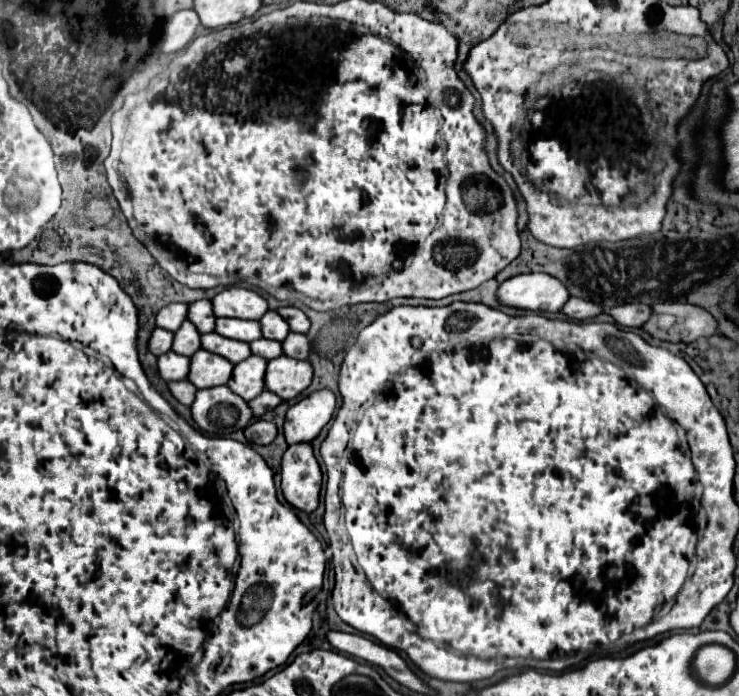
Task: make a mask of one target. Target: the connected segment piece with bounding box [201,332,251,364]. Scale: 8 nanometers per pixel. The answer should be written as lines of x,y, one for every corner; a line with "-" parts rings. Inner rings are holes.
209,332
209,334
201,336
201,348
205,348
207,352
213,352
217,356
223,356
231,364
239,364
241,360
245,360
245,358
251,356
249,344
217,336
215,332

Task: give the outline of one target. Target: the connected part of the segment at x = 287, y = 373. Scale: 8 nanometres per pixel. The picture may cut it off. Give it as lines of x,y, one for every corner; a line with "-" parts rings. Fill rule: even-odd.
279,356
267,362
265,388
275,392
281,400
297,398
313,378
313,366
307,360
293,360

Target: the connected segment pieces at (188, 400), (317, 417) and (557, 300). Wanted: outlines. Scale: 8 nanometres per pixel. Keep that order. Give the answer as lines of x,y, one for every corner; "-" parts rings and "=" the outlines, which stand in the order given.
179,380
179,382
169,382
169,390
171,394
177,398
177,402
191,406
195,400
195,392
197,388
193,384
189,384
189,380
=
317,390
301,402
293,404
285,414
287,444
311,442
319,436
323,426
331,420
335,410
335,394
331,390
=
533,272
505,280
497,288
497,300
501,306
517,310
559,312
561,306
569,300
569,292
557,278

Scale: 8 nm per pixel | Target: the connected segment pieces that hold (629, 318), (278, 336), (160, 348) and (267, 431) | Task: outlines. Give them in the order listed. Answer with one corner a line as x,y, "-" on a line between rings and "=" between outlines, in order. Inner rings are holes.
623,304
617,308
611,308
609,314
613,316
613,320
625,328
639,328
643,326
649,316
651,316
651,308
645,304
=
269,310
269,312
259,320
259,324
261,324
263,338
267,338
267,340
277,340
277,342
281,342
281,340
285,340
285,336
289,334
287,322
285,322
275,310
=
155,328
151,334
151,340
149,340
149,352
155,356
161,356
171,350
171,344
173,344
173,332
=
255,420
253,424
249,424
245,430
243,430
247,442
251,444
261,444
261,446
267,446
275,440
277,436
277,428
273,422
267,422
267,420

